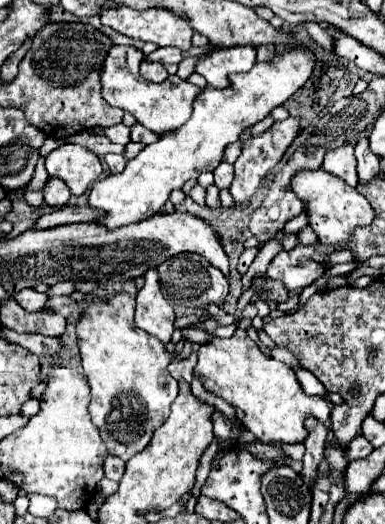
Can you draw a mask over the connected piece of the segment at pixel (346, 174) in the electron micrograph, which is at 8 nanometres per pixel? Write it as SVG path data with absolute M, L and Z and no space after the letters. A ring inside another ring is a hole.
M343 145L337 149L327 151L323 169L331 175L337 175L343 179L349 187L357 187L359 179L355 175L355 155L353 155L353 145Z

